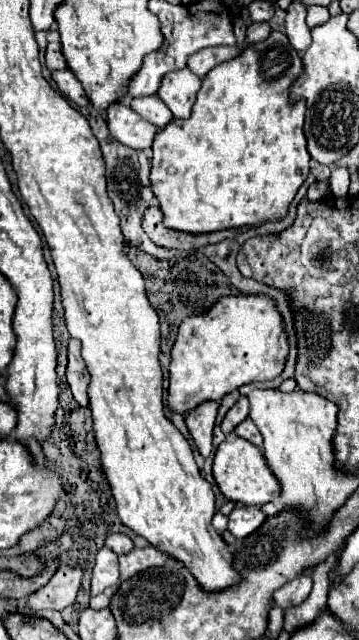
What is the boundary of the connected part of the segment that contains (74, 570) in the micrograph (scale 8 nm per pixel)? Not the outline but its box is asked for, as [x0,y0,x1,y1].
[27,564,83,612]

